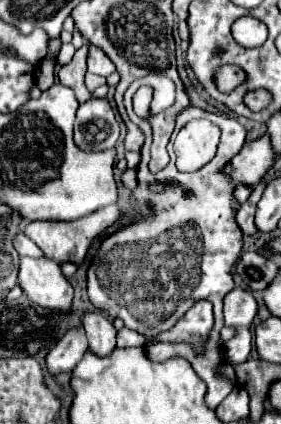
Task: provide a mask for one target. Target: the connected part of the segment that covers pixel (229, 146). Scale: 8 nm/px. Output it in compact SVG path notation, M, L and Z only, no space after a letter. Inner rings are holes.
M195 106L183 110L179 114L179 120L169 144L171 164L167 164L167 168L163 168L157 174L151 174L147 168L149 148L151 148L151 126L147 122L145 124L139 122L139 128L145 134L145 146L141 150L141 164L137 168L139 186L133 190L133 198L139 202L137 212L141 218L135 224L115 232L113 236L101 242L87 272L89 300L103 314L111 318L121 318L127 328L143 334L149 340L147 358L151 362L163 362L175 356L187 358L195 368L195 372L199 374L199 378L207 384L207 394L205 394L207 406L217 408L235 386L219 370L225 364L225 352L223 352L223 346L219 346L219 332L225 326L223 298L235 288L235 280L231 272L241 258L243 234L235 222L237 202L233 198L233 190L227 190L227 186L219 182L219 174L215 174L215 170L219 170L223 162L229 162L231 156L235 156L243 148L245 128L237 120L211 114ZM195 118L207 118L213 124L217 124L221 128L221 142L215 158L207 162L201 170L179 172L175 168L173 140L175 140L175 134L183 128L183 124ZM169 180L177 182L179 186L183 186L183 182L191 182L191 186L195 186L195 198L183 198L183 194L179 194L179 188L171 186ZM153 182L161 182L165 184L165 188L161 192L153 192L151 190ZM147 202L153 202L155 210L151 210ZM197 300L209 300L215 312L215 326L205 344L205 352L197 356L189 346L155 342L155 336L159 336L165 330L171 330L173 324L177 324L179 318Z

